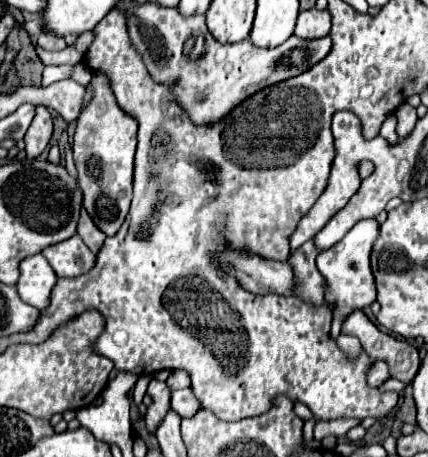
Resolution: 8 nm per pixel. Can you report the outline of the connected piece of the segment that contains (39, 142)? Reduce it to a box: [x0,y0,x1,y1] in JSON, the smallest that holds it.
[25,106,53,160]

